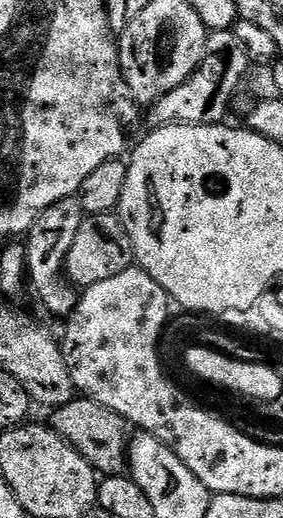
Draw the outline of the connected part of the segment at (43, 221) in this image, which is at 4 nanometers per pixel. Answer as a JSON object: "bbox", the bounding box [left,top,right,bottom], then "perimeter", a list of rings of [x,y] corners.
{"bbox":[25,199,84,318],"perimeter":[[[78,199],[62,200],[41,213],[25,237],[30,287],[35,287],[44,310],[60,318],[71,315],[81,295],[80,289],[68,280],[65,269],[69,246],[73,246],[73,238],[77,238],[77,230],[81,226],[84,215],[83,207],[79,205]]]}

